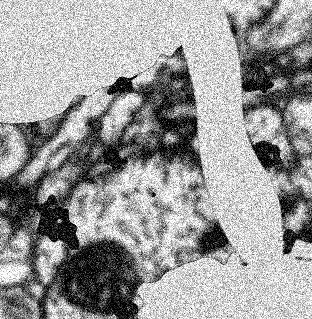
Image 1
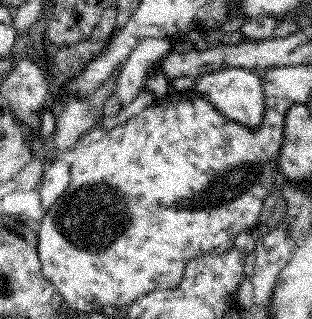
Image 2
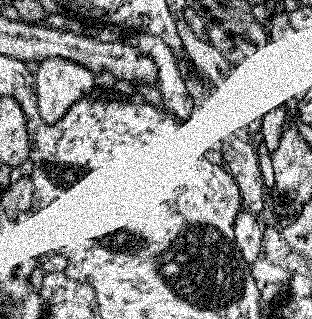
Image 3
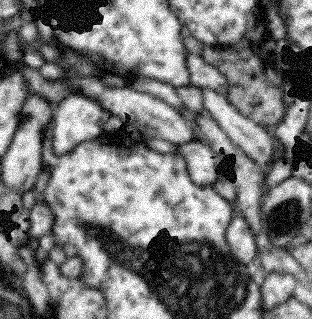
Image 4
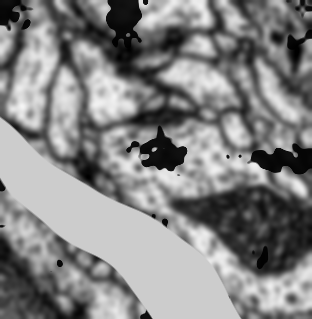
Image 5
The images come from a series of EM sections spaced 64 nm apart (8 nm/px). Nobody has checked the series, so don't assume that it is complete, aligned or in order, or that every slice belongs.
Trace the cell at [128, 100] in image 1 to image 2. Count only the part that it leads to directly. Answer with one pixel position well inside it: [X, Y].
[131, 79]

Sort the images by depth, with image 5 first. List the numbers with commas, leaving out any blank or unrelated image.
5, 4, 3, 2, 1

